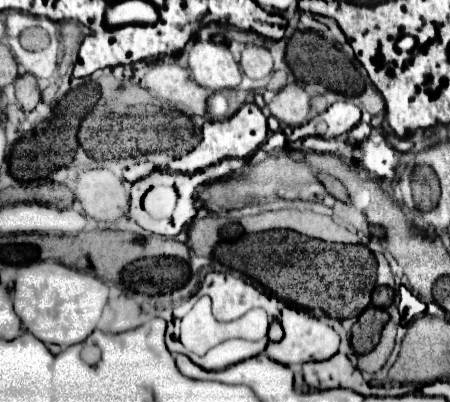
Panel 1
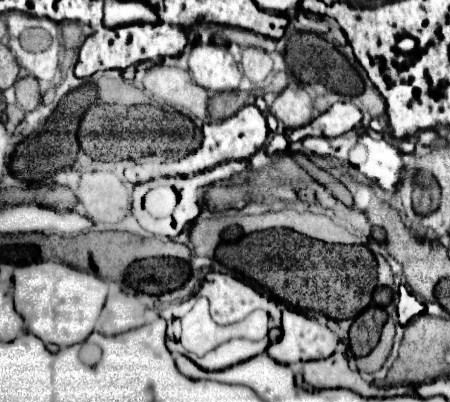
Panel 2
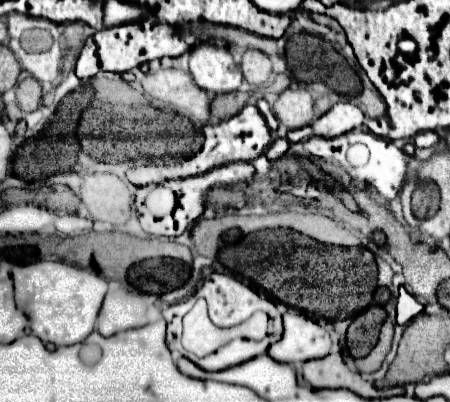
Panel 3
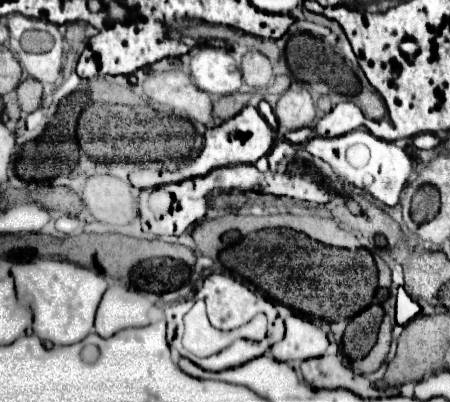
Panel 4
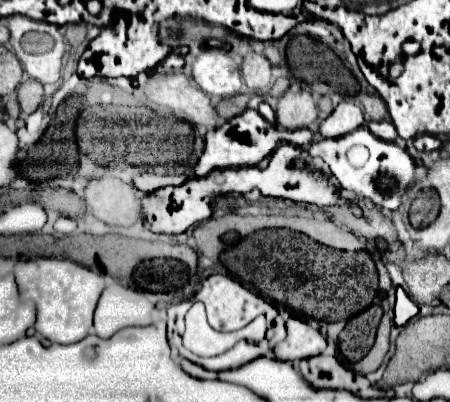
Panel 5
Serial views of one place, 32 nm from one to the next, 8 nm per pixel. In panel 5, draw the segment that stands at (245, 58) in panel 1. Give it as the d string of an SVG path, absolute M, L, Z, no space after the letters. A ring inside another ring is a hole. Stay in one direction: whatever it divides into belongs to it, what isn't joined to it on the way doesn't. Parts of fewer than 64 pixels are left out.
M250 52L242 62L242 78L250 90L264 90L272 78L272 64L266 56Z

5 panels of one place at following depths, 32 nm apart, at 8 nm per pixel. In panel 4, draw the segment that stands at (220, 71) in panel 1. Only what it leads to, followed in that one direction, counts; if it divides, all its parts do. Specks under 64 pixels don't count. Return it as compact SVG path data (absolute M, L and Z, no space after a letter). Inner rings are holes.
M198 48L190 60L190 70L196 86L214 96L238 92L242 84L242 72L226 48Z

